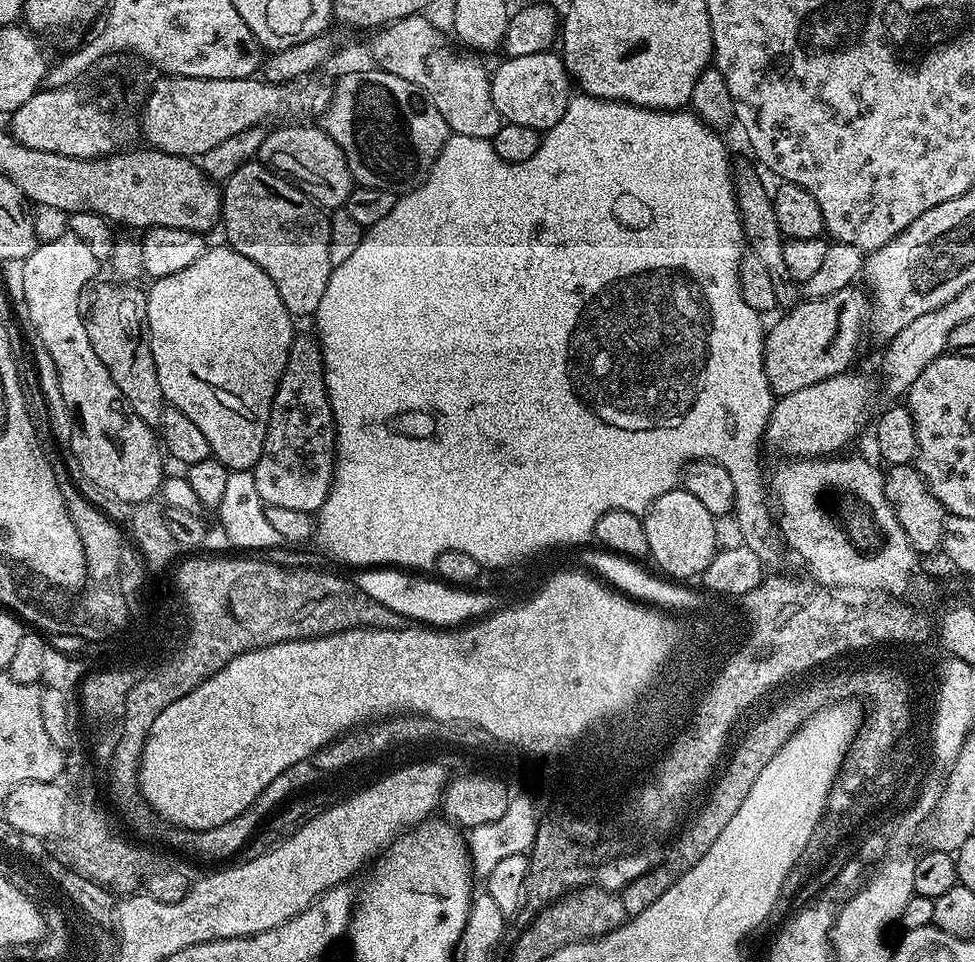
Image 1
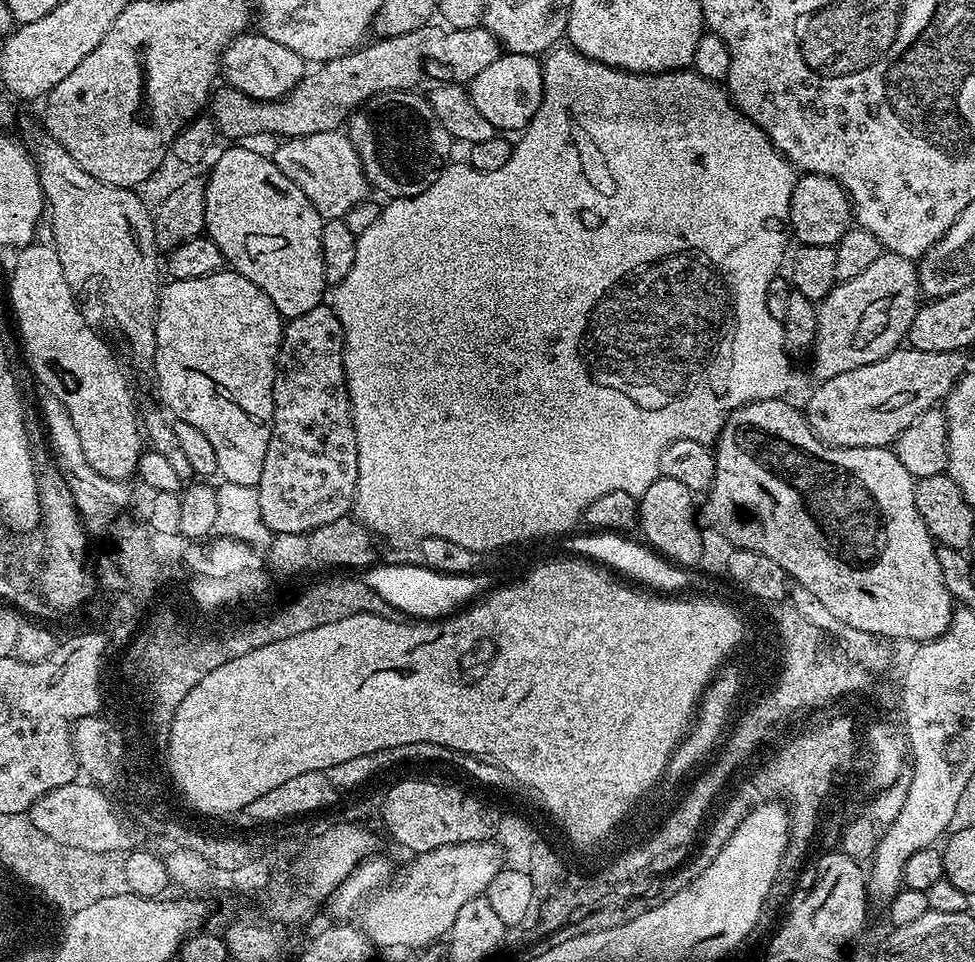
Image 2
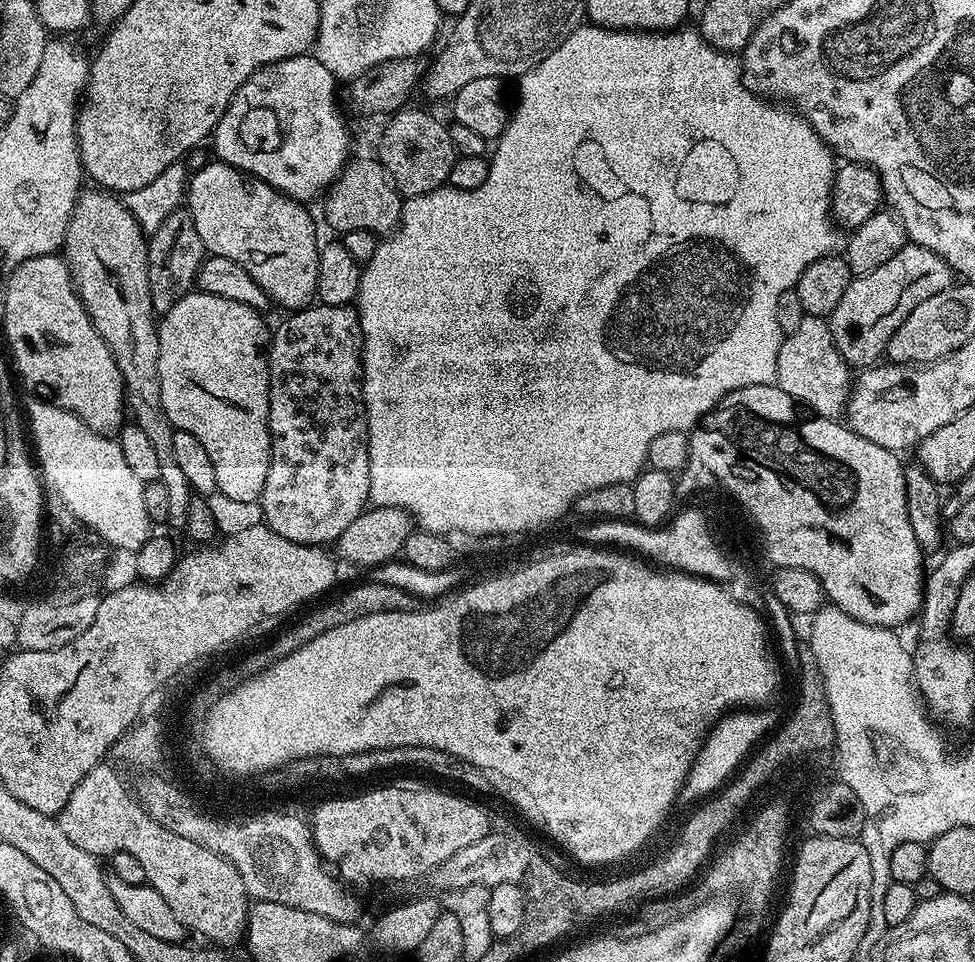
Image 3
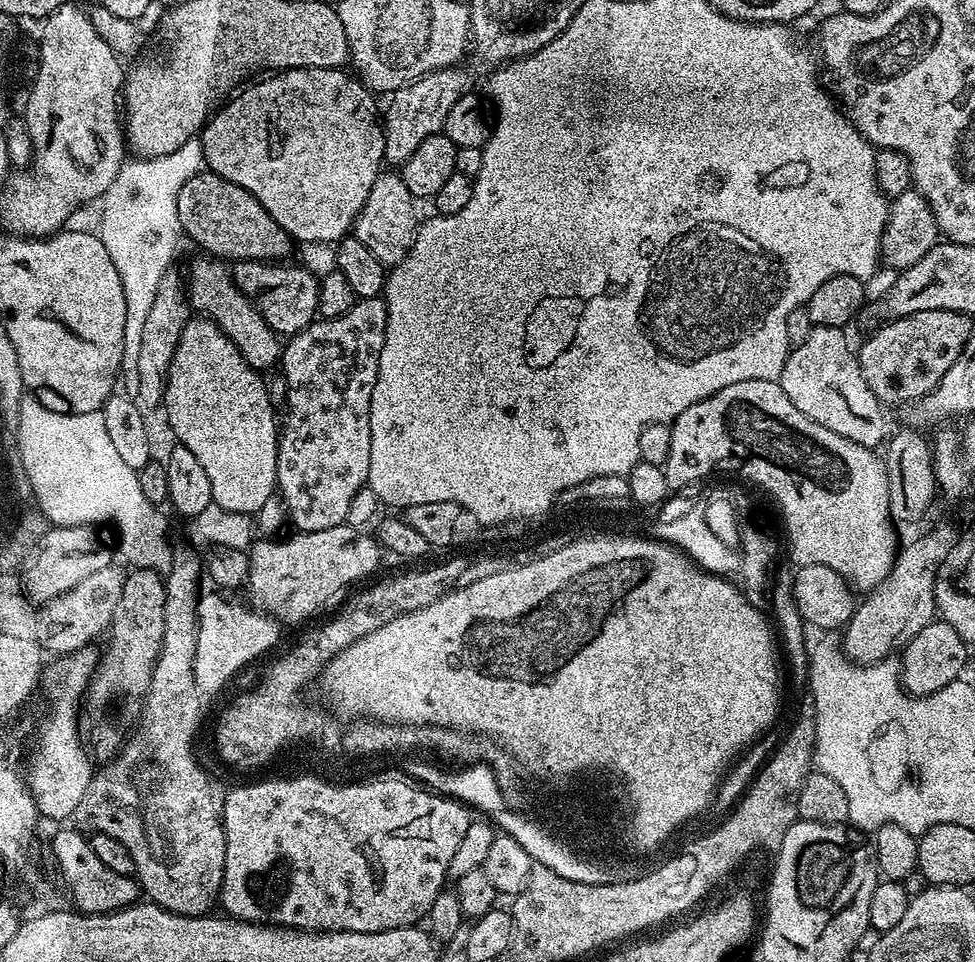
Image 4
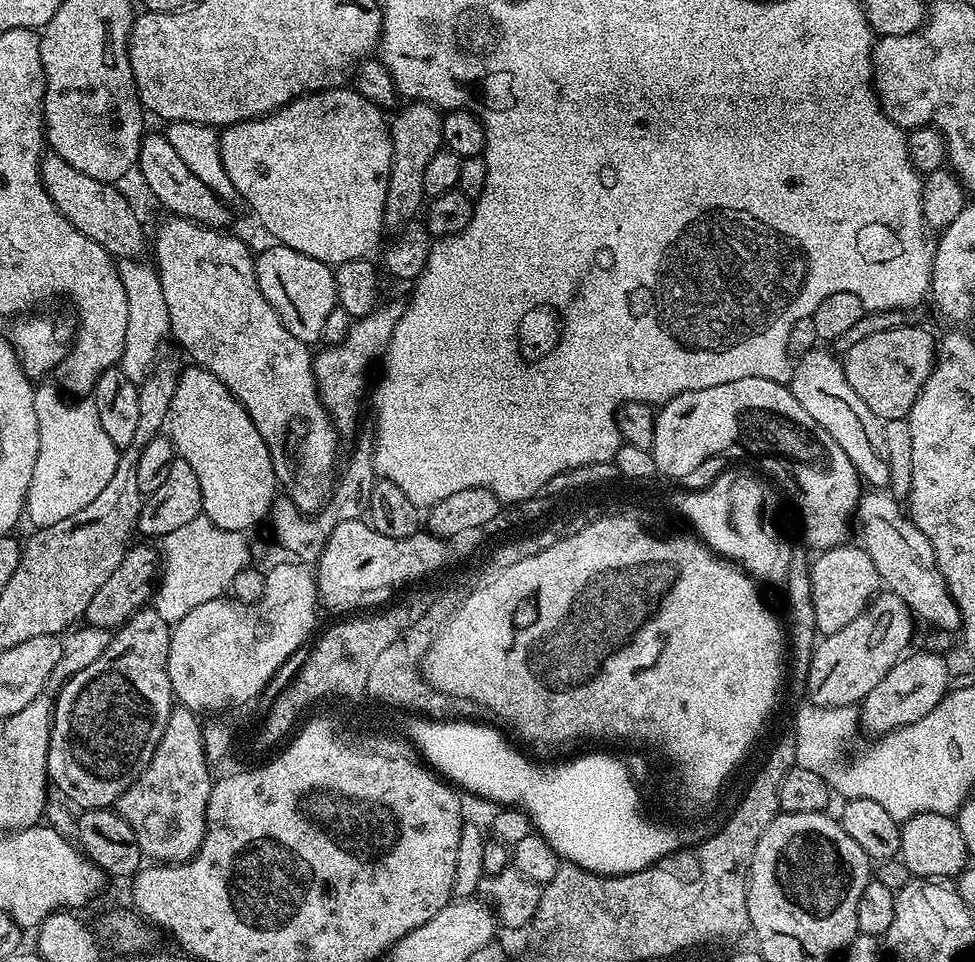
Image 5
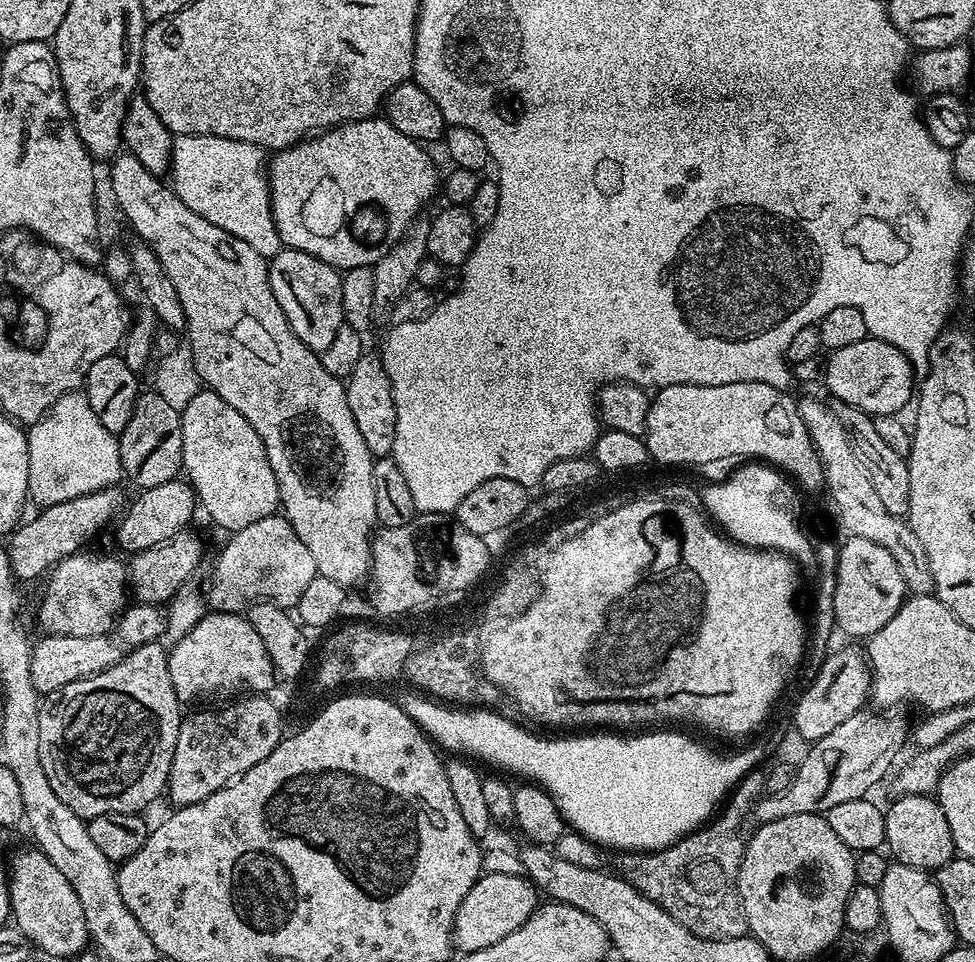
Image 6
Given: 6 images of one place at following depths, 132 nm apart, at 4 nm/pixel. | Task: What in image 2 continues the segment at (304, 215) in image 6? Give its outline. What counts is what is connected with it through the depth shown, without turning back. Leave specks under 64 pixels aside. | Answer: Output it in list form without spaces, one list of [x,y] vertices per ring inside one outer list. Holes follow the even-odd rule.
[[[253,30],[245,31],[243,34],[236,37],[235,40],[232,41],[231,44],[228,45],[227,48],[224,49],[223,56],[220,57],[220,66],[222,69],[222,76],[224,76],[228,81],[226,81],[227,87],[234,88],[236,91],[241,92],[242,94],[246,94],[250,98],[254,98],[255,100],[281,100],[287,92],[294,90],[296,86],[300,84],[300,80],[306,74],[306,62],[302,59],[299,54],[297,54],[294,50],[290,50],[286,45],[282,42],[274,42],[274,38],[266,38],[259,31],[252,32]]]

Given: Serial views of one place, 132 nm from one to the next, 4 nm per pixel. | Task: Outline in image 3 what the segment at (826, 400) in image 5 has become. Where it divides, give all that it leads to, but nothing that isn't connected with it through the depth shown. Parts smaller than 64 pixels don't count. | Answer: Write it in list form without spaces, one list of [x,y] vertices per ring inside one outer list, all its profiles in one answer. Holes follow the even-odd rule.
[[[806,314],[798,330],[781,339],[775,385],[809,413],[829,418],[843,417],[853,383],[853,369],[842,358],[838,346],[834,346],[832,326],[825,317]]]

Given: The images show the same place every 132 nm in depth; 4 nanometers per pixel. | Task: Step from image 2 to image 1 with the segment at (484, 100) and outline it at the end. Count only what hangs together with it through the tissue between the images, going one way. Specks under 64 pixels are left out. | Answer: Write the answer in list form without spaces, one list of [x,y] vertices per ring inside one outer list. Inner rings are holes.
[[[549,50],[538,54],[510,56],[501,59],[502,62],[496,69],[494,67],[491,69],[490,94],[501,121],[518,126],[530,126],[535,132],[543,134],[560,121],[562,114],[566,114],[568,101],[574,95],[574,84],[568,75],[563,59],[557,53],[555,56],[554,53],[555,51]]]

